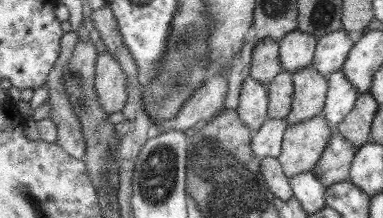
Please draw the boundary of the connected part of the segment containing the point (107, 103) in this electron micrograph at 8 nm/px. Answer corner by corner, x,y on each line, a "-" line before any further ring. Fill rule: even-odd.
110,52
99,53
95,64
95,88
104,112
120,112
127,104
126,72

